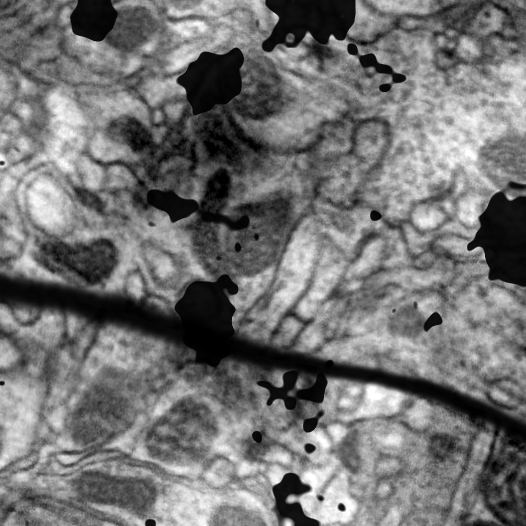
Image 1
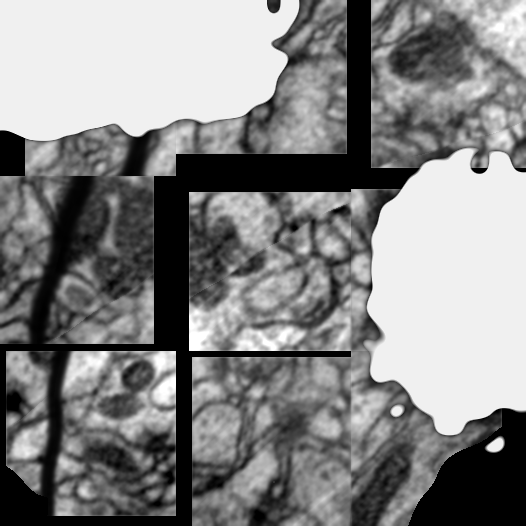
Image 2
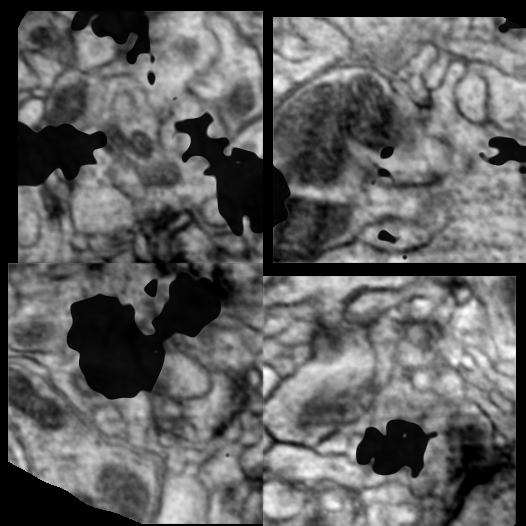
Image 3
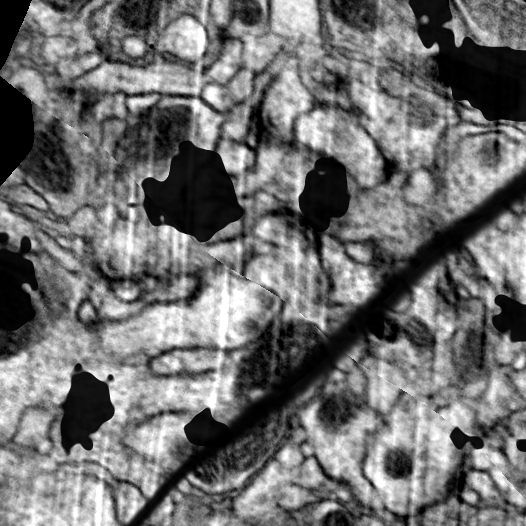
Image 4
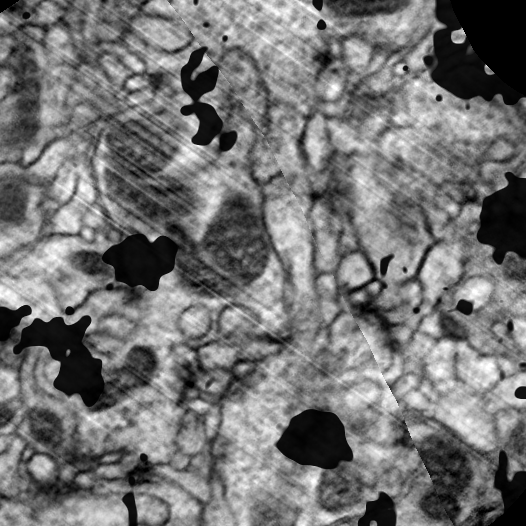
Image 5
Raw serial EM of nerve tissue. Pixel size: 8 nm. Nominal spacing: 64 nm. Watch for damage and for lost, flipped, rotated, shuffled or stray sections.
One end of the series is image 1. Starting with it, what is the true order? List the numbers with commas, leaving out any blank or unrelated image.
1, 5, 3, 4, 2

